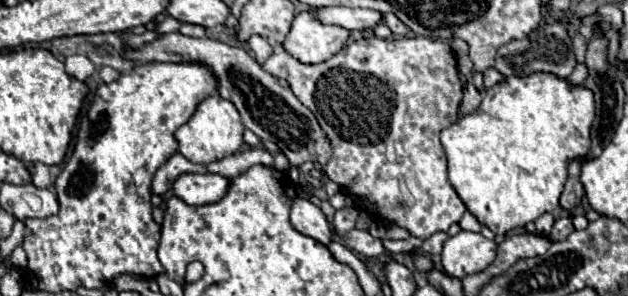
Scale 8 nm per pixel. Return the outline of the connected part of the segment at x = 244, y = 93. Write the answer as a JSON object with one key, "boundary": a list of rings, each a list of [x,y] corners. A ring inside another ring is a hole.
{"boundary":[[[168,33],[152,43],[146,43],[140,49],[128,49],[128,59],[134,61],[162,61],[162,63],[202,63],[206,65],[216,81],[218,81],[218,93],[224,99],[230,99],[240,117],[242,125],[250,129],[260,139],[272,141],[280,147],[280,151],[288,157],[288,161],[296,167],[300,167],[304,161],[318,161],[326,163],[330,157],[330,143],[326,135],[322,133],[316,117],[294,97],[292,89],[284,89],[278,85],[278,79],[274,79],[270,73],[260,69],[260,65],[242,49],[236,45],[212,41],[208,37],[194,39],[186,37],[182,33]]]}

